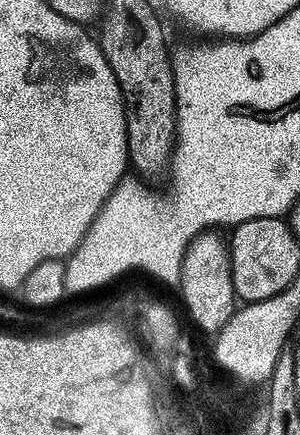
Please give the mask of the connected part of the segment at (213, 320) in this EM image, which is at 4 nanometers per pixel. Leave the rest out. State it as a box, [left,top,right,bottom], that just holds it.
[179,229,234,333]

